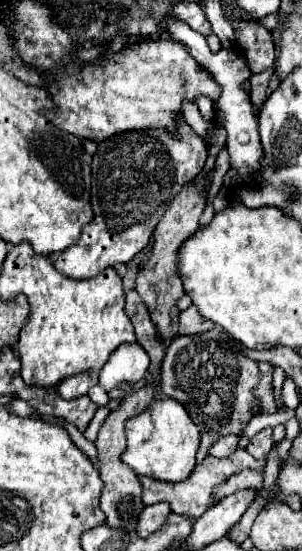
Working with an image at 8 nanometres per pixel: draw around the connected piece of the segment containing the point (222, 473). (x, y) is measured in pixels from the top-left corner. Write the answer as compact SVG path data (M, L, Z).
M238 450L238 452L234 452L234 456L228 456L228 458L206 456L206 460L202 460L202 464L198 464L194 468L194 472L186 480L182 480L178 484L170 484L170 482L162 482L162 480L138 476L142 480L142 502L144 504L156 504L156 502L162 500L162 502L168 502L170 504L170 510L172 512L182 512L186 516L198 518L198 516L202 516L202 512L206 512L206 508L210 504L210 496L212 496L214 486L218 486L220 482L226 482L232 474L238 474L244 468L252 468L256 472L262 472L264 466L266 466L267 458L266 455L262 459L257 460L256 458L252 458L246 450Z

